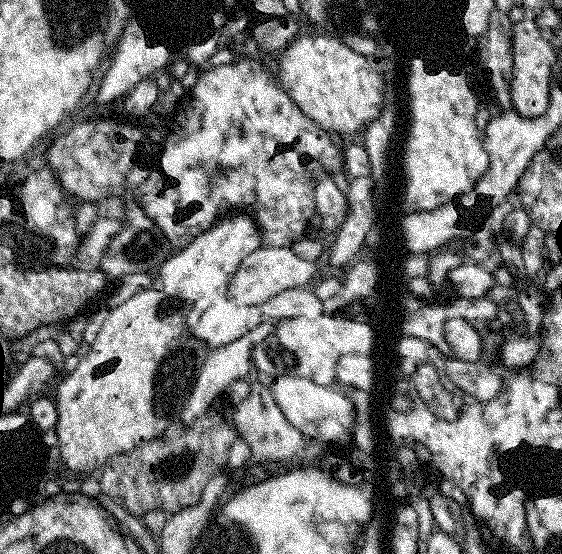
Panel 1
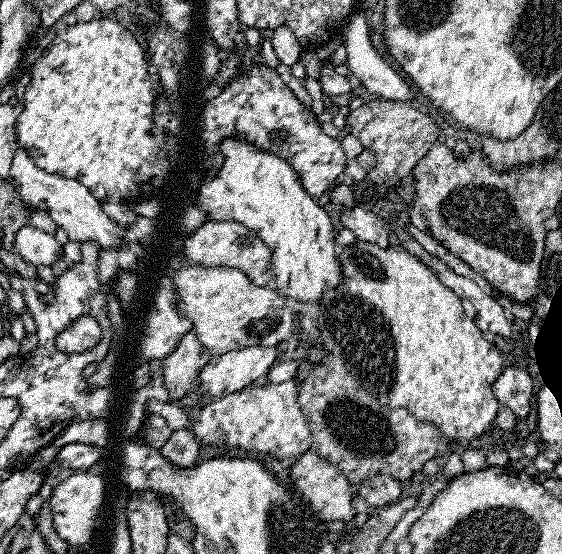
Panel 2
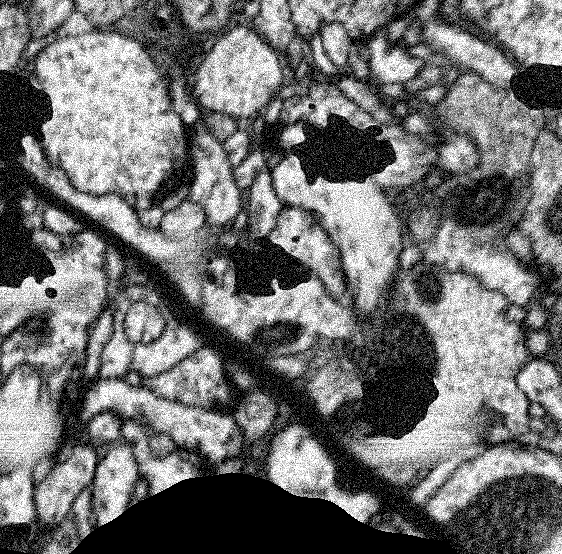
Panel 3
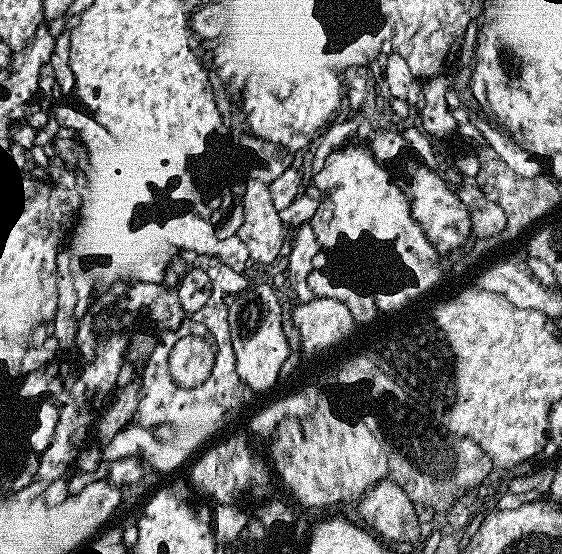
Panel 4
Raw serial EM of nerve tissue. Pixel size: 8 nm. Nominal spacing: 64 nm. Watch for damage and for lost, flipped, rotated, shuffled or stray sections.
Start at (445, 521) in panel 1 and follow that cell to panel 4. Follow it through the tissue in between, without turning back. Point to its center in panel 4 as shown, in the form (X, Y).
(123, 474)

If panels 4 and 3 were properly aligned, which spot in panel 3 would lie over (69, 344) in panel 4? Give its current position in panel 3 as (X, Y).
(38, 315)

